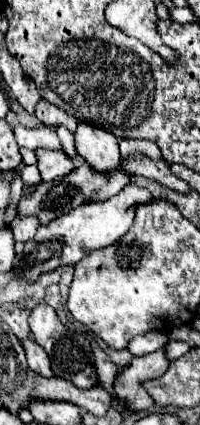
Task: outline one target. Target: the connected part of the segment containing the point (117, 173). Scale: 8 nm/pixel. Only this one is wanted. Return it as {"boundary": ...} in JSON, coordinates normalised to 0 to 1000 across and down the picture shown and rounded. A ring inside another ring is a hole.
{"boundary":[[[415,386],[415,391],[375,395],[335,414],[305,414],[305,419],[275,419],[275,424],[245,424],[245,428],[205,428],[165,461],[115,466],[95,475],[95,499],[105,504],[195,508],[205,527],[235,527],[235,522],[275,518],[295,504],[325,504],[325,499],[345,499],[345,494],[365,494],[385,485],[415,485],[415,480],[445,480],[445,475],[485,475],[485,471],[535,471],[535,466],[575,461],[645,428],[655,428],[655,419],[615,400],[565,400],[555,409],[495,409],[455,391]]]}

